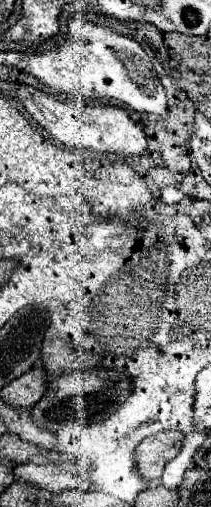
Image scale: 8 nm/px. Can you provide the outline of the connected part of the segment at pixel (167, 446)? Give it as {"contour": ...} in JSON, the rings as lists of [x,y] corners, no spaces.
{"contour":[[[158,432],[142,440],[134,450],[136,468],[142,480],[148,480],[148,484],[158,482],[164,464],[180,452],[180,446],[182,446],[180,432]]]}

